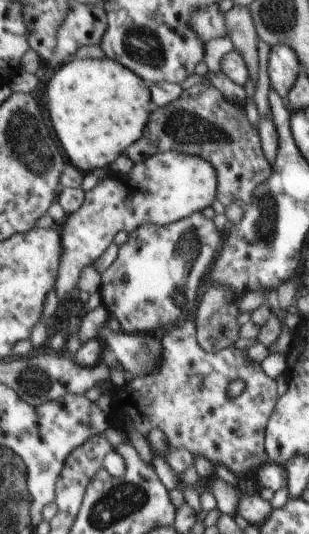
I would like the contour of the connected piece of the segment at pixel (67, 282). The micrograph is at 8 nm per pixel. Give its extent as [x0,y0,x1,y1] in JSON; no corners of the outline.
[48,150,218,334]

